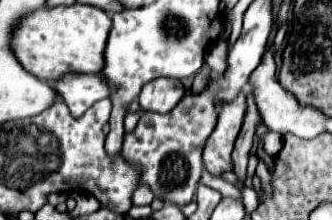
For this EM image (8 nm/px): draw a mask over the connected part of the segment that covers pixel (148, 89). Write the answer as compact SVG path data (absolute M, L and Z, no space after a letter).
M156 78L140 92L140 106L152 112L170 112L186 94L186 88L176 78Z

